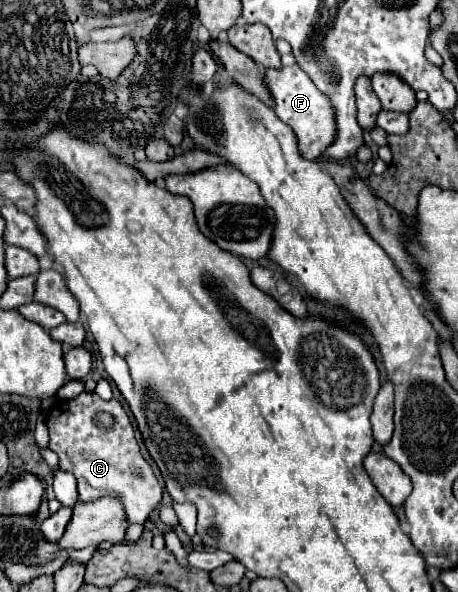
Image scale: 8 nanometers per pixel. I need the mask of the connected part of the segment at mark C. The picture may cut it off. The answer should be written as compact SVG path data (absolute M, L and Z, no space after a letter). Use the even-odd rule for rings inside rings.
M83 392L83 394L79 394L73 400L57 400L53 404L53 408L49 410L47 424L49 424L49 438L51 438L49 448L59 456L61 470L71 472L77 478L79 498L83 502L93 502L93 500L103 498L103 496L113 496L113 498L117 498L123 504L129 524L145 524L145 520L151 516L151 512L161 504L163 490L159 486L159 480L153 474L153 468L145 462L145 458L143 458L141 450L139 450L139 444L135 440L135 432L133 432L131 420L129 420L127 412L123 410L123 406L115 398L105 402L95 392ZM97 408L101 408L101 410L105 410L105 412L115 416L117 422L115 422L115 430L113 432L101 432L99 428L95 428L93 414L95 414Z

